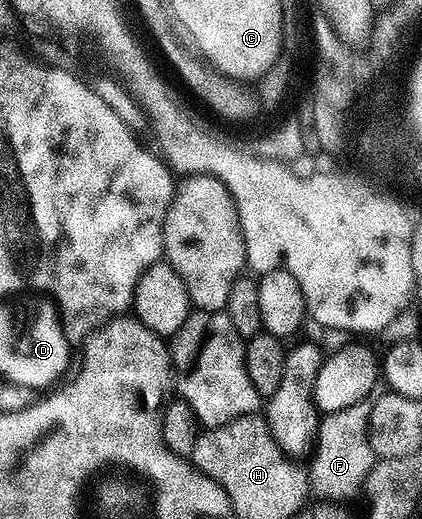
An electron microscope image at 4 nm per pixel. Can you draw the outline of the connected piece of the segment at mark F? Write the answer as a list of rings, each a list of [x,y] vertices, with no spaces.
[[[372,402],[356,403],[347,409],[328,412],[317,426],[317,442],[311,453],[313,464],[308,464],[310,496],[317,501],[346,501],[364,488],[371,473],[375,456],[369,440],[369,418]]]

